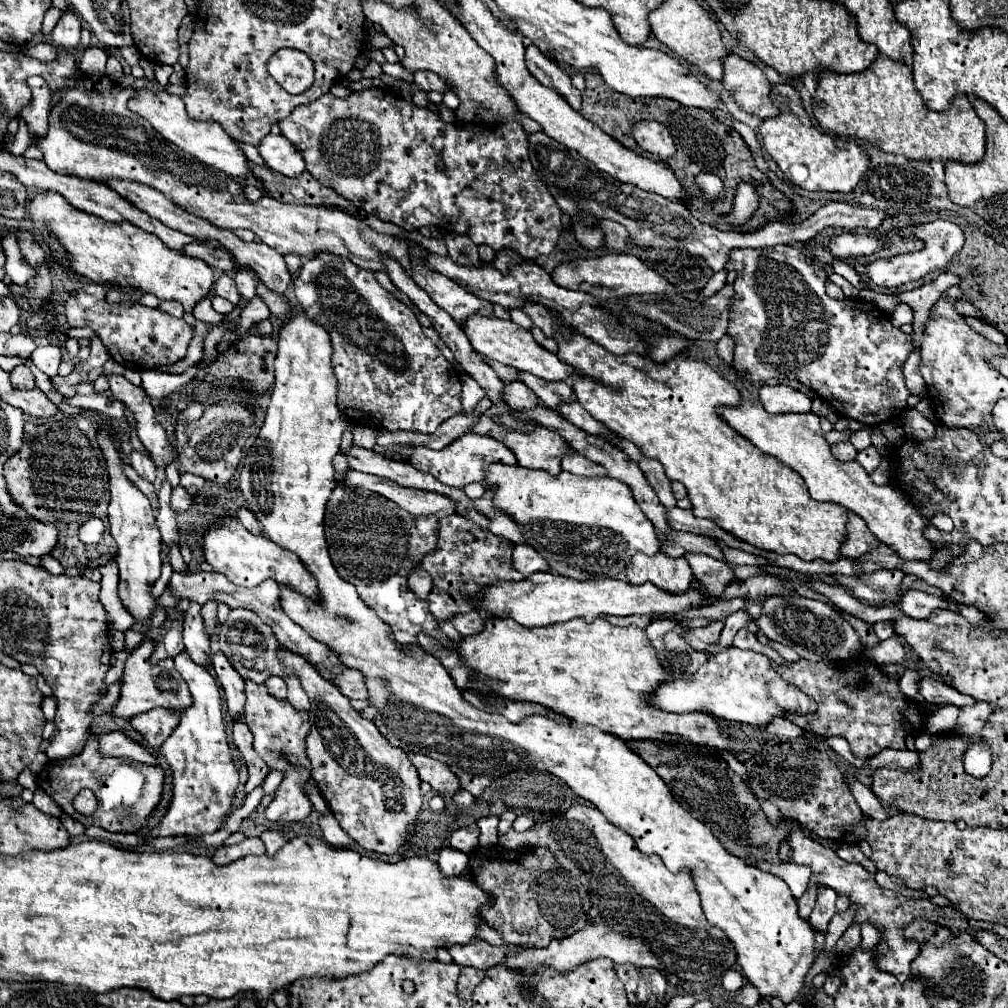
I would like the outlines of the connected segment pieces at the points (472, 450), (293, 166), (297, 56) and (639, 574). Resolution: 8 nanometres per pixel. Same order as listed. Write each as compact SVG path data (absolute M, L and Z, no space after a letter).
M466 433L466 435L458 437L456 441L452 441L450 445L446 445L440 451L434 451L434 449L424 447L424 445L414 445L412 447L412 457L410 457L412 467L422 469L422 471L434 475L440 483L450 485L450 487L458 487L458 489L462 489L464 485L474 483L474 481L482 483L484 477L486 477L486 467L492 465L492 463L516 465L516 459L514 459L514 453L506 445L498 443L496 439L474 435L474 433Z
M266 135L258 147L266 165L286 177L296 177L306 171L302 153L284 135Z
M280 49L268 63L268 73L290 93L298 95L314 83L314 63L298 49Z
M642 553L634 555L628 563L626 573L634 585L650 581L670 593L684 593L694 581L694 573L684 557L674 559L664 553L658 553L654 557Z

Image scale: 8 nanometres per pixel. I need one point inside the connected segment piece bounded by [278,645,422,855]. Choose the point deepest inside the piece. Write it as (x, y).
(371, 787)

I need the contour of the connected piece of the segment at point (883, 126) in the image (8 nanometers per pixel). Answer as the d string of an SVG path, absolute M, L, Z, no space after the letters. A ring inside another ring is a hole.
M878 55L872 67L860 73L850 75L836 75L836 73L820 73L818 75L818 89L814 95L814 117L818 125L832 135L838 137L858 137L868 141L870 145L878 145L880 151L902 155L906 159L916 161L960 161L966 165L980 163L986 153L986 139L984 139L984 121L976 115L974 107L970 105L966 95L954 97L948 111L936 113L926 107L920 93L916 91L912 67L906 63L896 63L886 55Z

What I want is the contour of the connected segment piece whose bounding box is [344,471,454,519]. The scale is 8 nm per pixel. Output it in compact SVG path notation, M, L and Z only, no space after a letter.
M348 471L344 477L344 485L364 487L372 493L384 495L386 499L394 501L396 505L400 505L410 515L432 515L432 517L442 519L444 515L454 513L454 503L450 503L450 499L446 499L444 495L438 495L434 491L400 487L398 483L390 483L390 479L378 479L378 475Z

